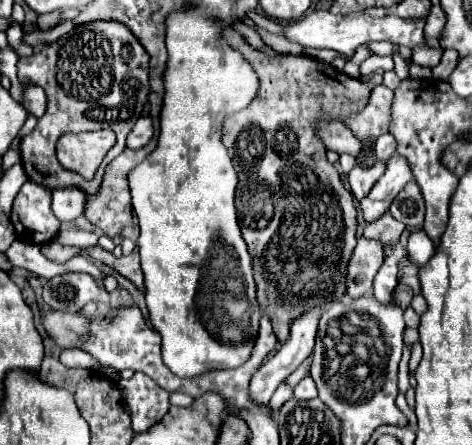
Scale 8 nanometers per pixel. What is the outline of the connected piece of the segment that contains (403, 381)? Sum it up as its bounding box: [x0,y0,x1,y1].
[398,346,411,393]

